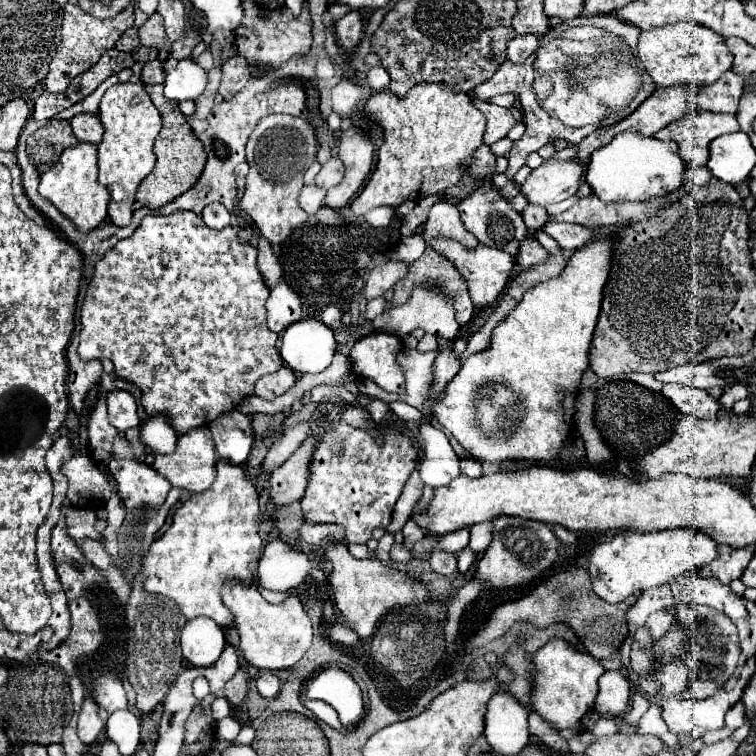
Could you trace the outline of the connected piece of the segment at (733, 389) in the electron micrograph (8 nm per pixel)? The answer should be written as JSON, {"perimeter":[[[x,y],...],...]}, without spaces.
{"perimeter":[[[734,384],[734,386],[726,386],[724,388],[724,394],[720,398],[720,406],[726,408],[726,410],[732,410],[732,404],[736,400],[742,400],[748,396],[748,386],[744,384]]]}

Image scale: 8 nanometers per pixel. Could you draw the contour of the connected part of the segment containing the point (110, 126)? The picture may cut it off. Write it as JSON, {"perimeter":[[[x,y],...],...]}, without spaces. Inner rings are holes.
{"perimeter":[[[114,84],[106,90],[100,102],[98,118],[104,126],[104,138],[98,144],[98,182],[106,186],[110,194],[108,216],[116,226],[128,226],[132,218],[134,194],[140,182],[154,168],[154,140],[162,128],[158,110],[154,108],[144,84]]]}

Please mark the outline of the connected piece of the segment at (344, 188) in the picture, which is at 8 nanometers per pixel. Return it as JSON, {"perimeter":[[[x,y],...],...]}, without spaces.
{"perimeter":[[[350,128],[342,132],[340,144],[338,144],[338,158],[346,166],[346,174],[342,182],[328,190],[324,204],[338,210],[350,204],[350,200],[356,196],[360,186],[364,184],[366,176],[372,170],[374,160],[374,146],[370,138],[360,128]]]}

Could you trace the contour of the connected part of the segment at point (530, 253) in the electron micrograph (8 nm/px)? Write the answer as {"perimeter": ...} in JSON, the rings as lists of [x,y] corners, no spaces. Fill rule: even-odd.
{"perimeter":[[[528,236],[528,238],[522,242],[522,246],[520,246],[518,254],[516,254],[514,274],[526,270],[528,266],[536,266],[536,264],[540,264],[540,262],[544,264],[544,262],[548,262],[548,258],[550,258],[548,250],[546,250],[534,236]]]}

